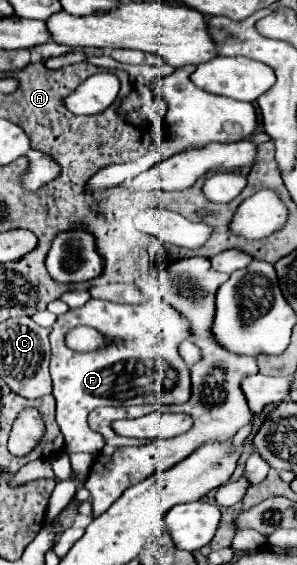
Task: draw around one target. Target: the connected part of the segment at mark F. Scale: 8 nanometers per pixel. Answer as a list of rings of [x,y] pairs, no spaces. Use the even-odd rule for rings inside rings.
[[[88,300],[82,308],[68,310],[66,314],[58,316],[56,324],[50,332],[52,344],[52,360],[50,360],[50,374],[54,382],[54,398],[56,398],[56,422],[64,434],[66,446],[70,452],[100,452],[104,446],[104,436],[90,430],[86,418],[90,410],[98,406],[132,406],[132,404],[180,404],[190,398],[190,368],[178,354],[180,342],[190,338],[190,324],[184,316],[166,302],[160,304],[112,304],[106,300]],[[74,326],[92,326],[102,330],[106,336],[122,340],[120,346],[110,346],[104,352],[74,352],[66,348],[64,336]]]

